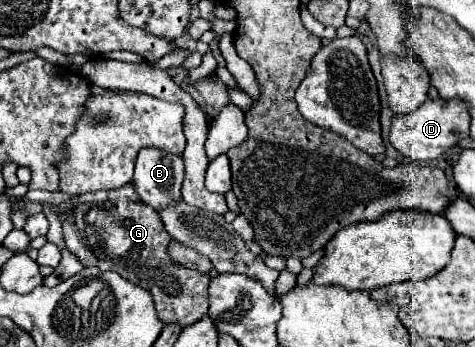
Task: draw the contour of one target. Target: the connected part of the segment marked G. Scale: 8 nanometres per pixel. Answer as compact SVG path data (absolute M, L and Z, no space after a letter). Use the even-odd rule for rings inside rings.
M132 185L112 191L84 193L68 203L60 203L56 213L64 229L66 247L78 257L78 261L84 267L116 271L124 279L150 291L162 323L188 327L208 313L210 277L170 261L166 249L172 237L164 229L158 213L138 201Z

